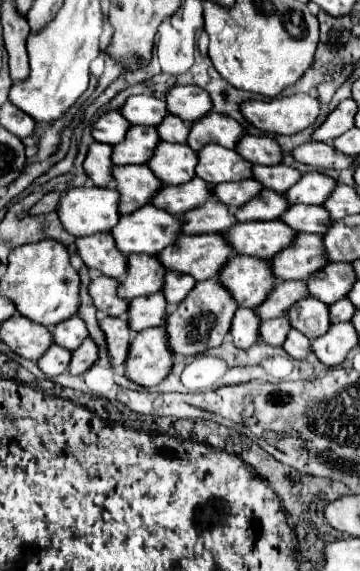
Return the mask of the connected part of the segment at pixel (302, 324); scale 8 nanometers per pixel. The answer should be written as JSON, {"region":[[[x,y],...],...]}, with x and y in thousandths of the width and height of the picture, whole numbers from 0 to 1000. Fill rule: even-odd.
{"region":[[[850,522],[833,525],[822,536],[800,546],[806,567],[833,578],[861,595],[906,585],[917,574],[917,539],[900,529],[883,529],[883,522]]]}

